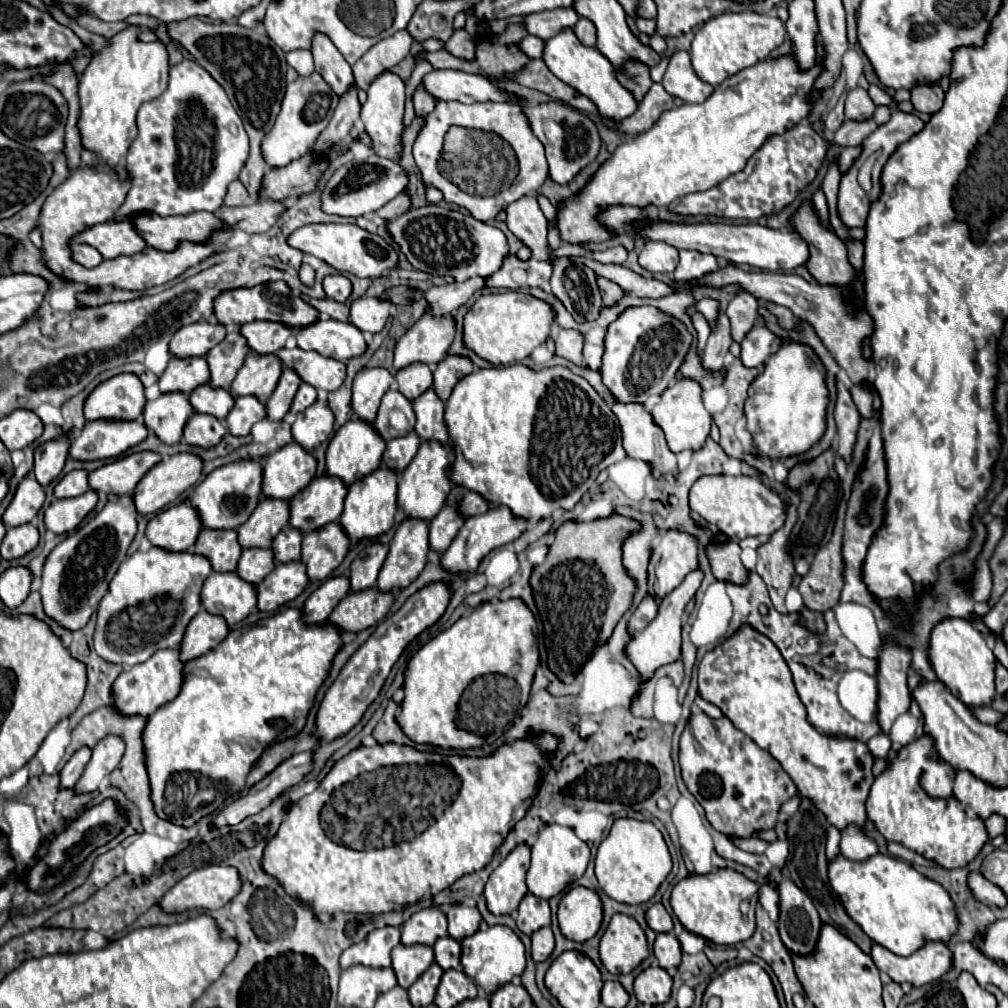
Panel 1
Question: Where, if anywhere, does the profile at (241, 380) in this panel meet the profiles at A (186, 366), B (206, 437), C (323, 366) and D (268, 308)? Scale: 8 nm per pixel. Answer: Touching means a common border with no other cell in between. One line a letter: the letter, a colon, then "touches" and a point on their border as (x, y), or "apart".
A: apart
B: apart
C: touches (280, 359)
D: apart

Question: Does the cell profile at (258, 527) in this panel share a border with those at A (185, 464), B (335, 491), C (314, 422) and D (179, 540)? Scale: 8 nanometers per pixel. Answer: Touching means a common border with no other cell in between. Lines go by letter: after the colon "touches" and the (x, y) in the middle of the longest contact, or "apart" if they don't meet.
A: apart
B: touches (289, 512)
C: apart
D: apart

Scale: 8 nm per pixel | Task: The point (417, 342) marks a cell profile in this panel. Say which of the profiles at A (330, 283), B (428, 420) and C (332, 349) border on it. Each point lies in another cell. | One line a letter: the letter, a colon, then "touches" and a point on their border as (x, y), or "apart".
A: apart
B: apart
C: apart

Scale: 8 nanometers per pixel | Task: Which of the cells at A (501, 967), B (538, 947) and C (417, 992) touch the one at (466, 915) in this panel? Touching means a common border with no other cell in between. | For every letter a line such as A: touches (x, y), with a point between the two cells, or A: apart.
A: touches (469, 936)
B: apart
C: apart

